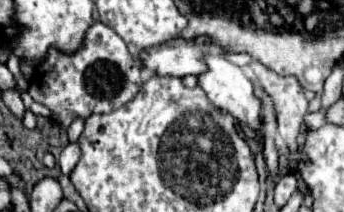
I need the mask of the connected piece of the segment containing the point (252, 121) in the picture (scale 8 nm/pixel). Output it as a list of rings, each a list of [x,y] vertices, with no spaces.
[[[213,53],[205,57],[209,71],[199,75],[199,87],[207,93],[207,97],[211,99],[213,105],[217,105],[219,109],[227,111],[229,115],[233,115],[233,119],[237,119],[237,123],[247,125],[255,131],[255,139],[259,141],[259,145],[263,145],[263,121],[261,121],[261,101],[255,97],[253,93],[253,81],[243,73],[241,67],[229,63],[221,53]]]

